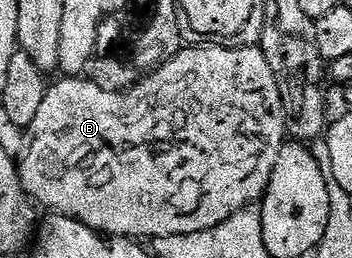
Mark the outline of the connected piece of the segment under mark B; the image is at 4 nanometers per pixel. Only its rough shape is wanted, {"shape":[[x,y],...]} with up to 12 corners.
{"shape":[[261,48],[47,88],[31,201],[107,238],[261,202],[288,134]]}

